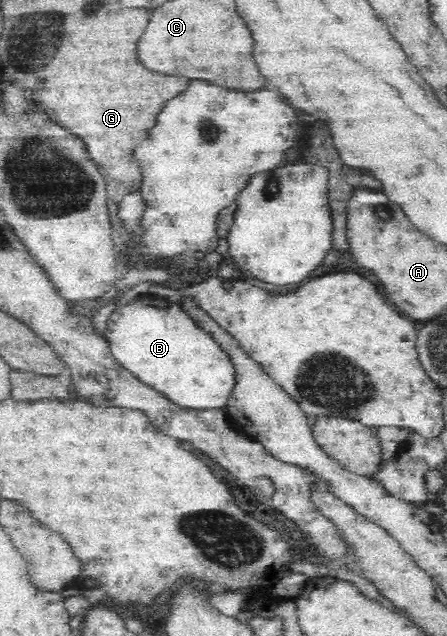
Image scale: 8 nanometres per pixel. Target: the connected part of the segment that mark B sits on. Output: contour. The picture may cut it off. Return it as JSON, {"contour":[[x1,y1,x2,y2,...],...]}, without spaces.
{"contour":[[149,292,144,293,134,302,115,309,108,319,103,337,120,366,172,403,199,411,222,409,226,406,235,383,234,367,219,345,206,331,198,327,180,308,178,302,166,302,164,298,152,298]]}

